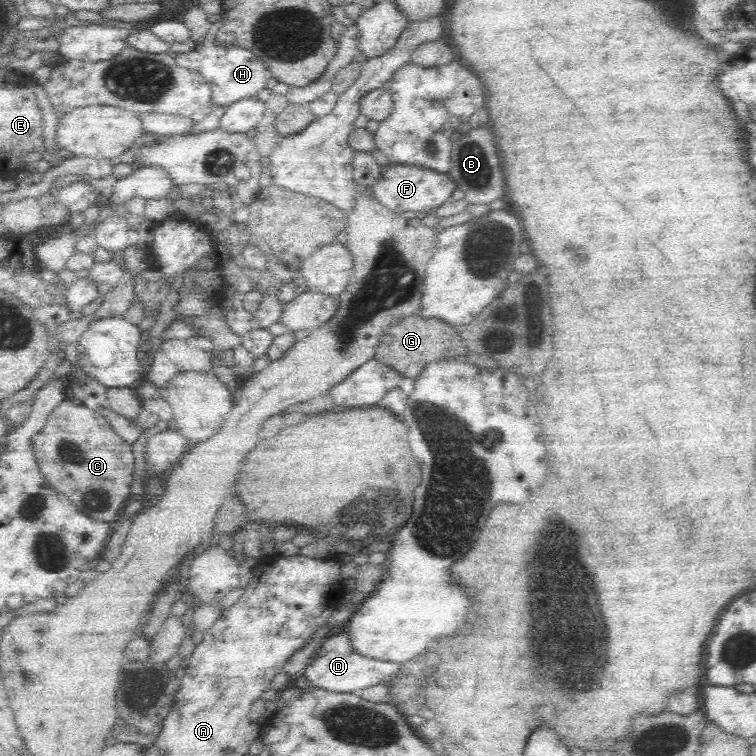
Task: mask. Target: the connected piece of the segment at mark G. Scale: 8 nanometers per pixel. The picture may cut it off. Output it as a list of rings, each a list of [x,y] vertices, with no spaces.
[[[420,315],[409,316],[392,323],[382,334],[375,352],[375,359],[391,366],[400,375],[416,380],[429,362],[444,358],[462,358],[466,348],[456,328],[438,318],[422,318]]]

